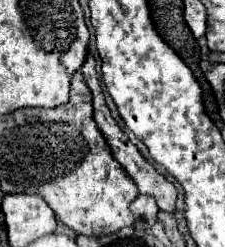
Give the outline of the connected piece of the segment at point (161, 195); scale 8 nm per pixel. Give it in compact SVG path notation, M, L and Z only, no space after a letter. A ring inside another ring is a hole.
M87 53L85 65L81 65L81 73L83 73L85 83L89 85L89 89L91 89L91 93L93 93L93 109L95 109L97 127L99 127L101 133L105 135L105 139L107 139L107 143L109 143L109 147L111 147L113 157L123 165L123 169L129 173L129 177L133 177L133 181L137 183L139 193L143 193L143 195L153 195L153 197L157 199L157 207L159 207L161 211L167 211L169 215L173 215L173 213L175 213L175 201L177 201L177 189L175 189L175 185L169 183L163 175L159 175L159 173L155 171L155 167L139 153L139 149L129 141L129 137L121 131L121 127L117 125L117 121L111 117L111 111L109 111L109 107L105 105L105 97L103 97L103 91L101 91L101 87L99 87L99 79L97 79L97 71L95 71L95 59L93 59L91 53Z

